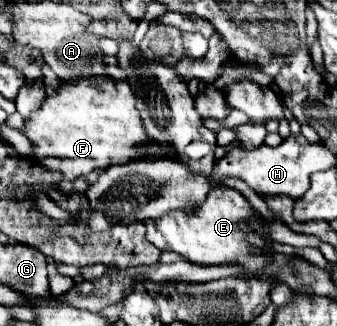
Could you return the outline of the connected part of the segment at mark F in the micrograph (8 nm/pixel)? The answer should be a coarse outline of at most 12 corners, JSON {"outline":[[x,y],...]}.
{"outline":[[85,76],[25,120],[69,180],[151,146],[127,80]]}

